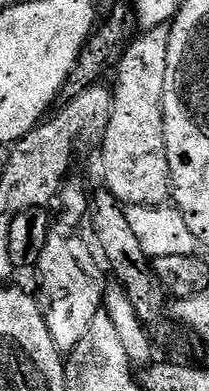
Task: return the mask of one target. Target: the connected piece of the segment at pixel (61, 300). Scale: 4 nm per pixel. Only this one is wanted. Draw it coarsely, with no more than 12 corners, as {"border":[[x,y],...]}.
{"border":[[51,229],[36,265],[58,350],[84,338],[103,305],[93,249]]}

